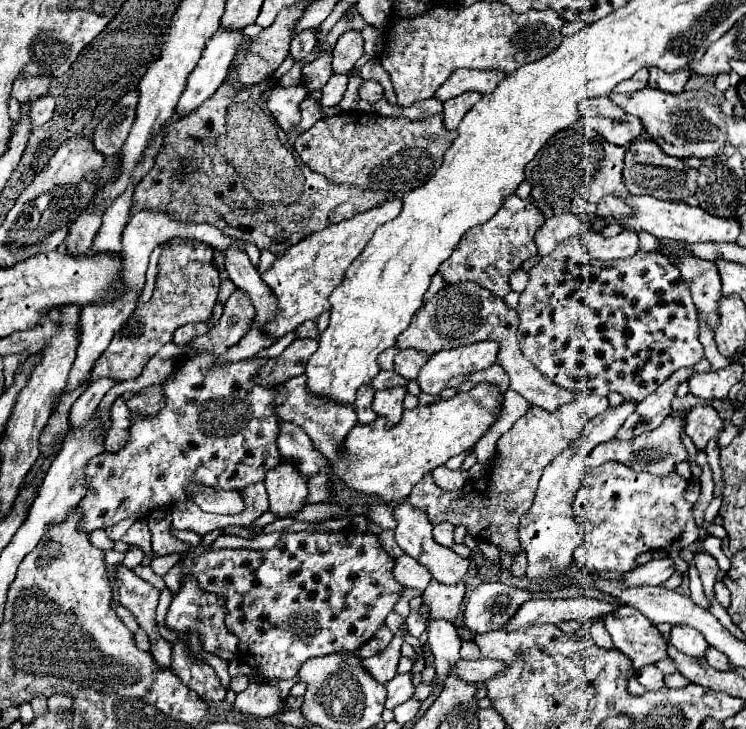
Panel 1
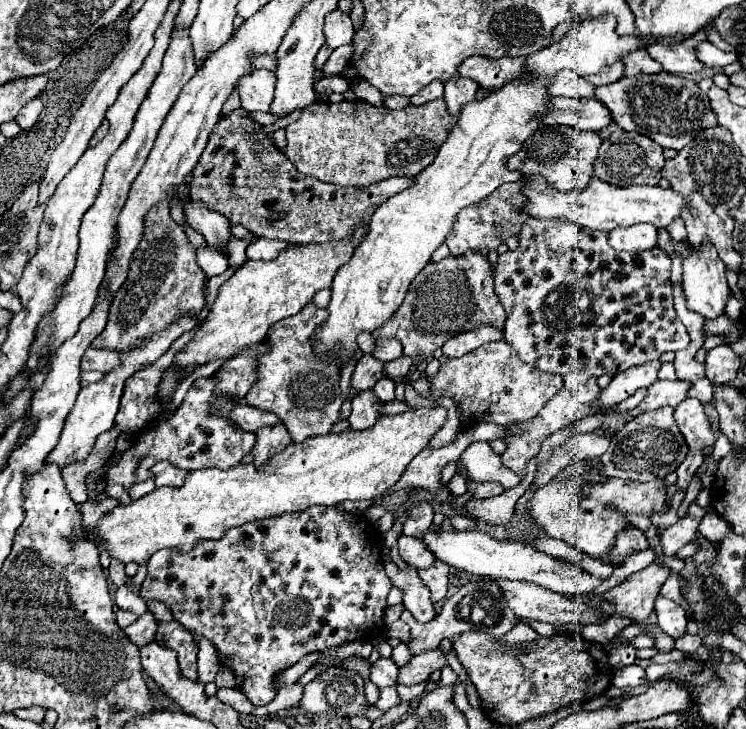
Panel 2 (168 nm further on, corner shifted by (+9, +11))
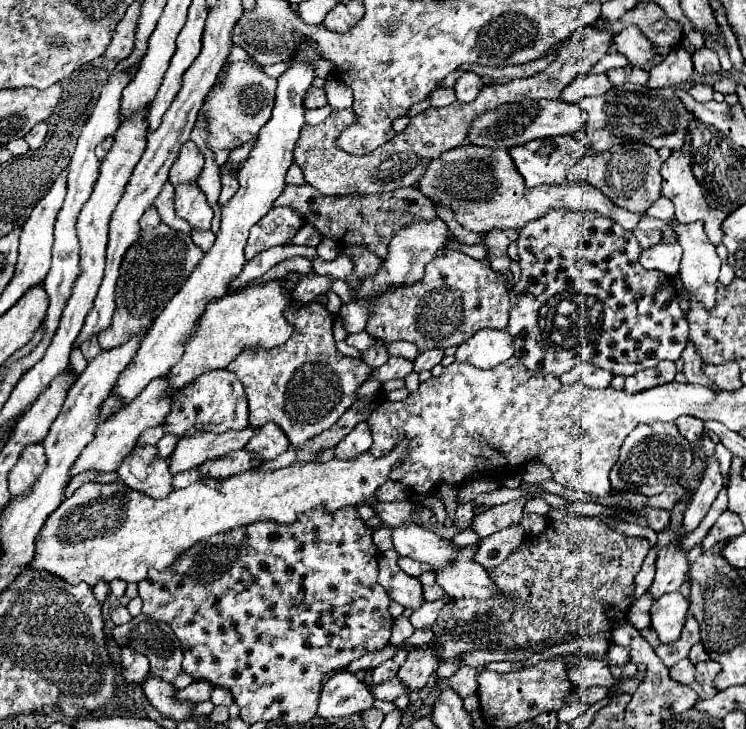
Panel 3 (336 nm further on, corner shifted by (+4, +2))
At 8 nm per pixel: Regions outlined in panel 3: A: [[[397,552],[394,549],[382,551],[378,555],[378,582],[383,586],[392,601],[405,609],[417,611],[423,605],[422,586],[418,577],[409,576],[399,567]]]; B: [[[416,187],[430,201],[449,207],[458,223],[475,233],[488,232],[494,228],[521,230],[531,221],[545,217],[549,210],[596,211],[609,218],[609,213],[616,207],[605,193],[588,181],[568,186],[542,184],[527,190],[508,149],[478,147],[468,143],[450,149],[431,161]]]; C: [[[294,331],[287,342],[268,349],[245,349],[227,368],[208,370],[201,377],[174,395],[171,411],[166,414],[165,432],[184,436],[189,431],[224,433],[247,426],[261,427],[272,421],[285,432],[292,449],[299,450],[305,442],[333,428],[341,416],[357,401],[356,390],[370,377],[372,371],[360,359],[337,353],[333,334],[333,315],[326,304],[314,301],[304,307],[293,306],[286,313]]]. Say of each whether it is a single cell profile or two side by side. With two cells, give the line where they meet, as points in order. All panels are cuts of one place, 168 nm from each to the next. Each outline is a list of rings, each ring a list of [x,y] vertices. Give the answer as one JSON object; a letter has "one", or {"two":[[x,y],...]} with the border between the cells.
{"A":"one","B":"one","C":{"two":[[225,368],[228,368],[242,384],[247,400],[247,420],[249,425]]}}

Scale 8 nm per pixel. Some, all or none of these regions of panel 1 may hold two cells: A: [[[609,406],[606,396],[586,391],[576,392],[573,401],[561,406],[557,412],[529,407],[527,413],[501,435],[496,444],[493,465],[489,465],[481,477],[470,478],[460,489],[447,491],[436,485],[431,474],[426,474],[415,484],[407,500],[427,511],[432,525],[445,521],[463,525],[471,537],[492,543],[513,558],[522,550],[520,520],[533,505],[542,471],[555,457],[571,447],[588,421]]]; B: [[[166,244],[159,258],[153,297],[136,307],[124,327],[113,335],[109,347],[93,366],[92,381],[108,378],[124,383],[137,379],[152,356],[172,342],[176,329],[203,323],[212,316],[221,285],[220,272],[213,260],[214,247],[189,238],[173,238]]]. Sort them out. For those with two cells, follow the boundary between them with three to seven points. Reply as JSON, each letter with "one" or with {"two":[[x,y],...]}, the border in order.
{"A":"one","B":"one"}

